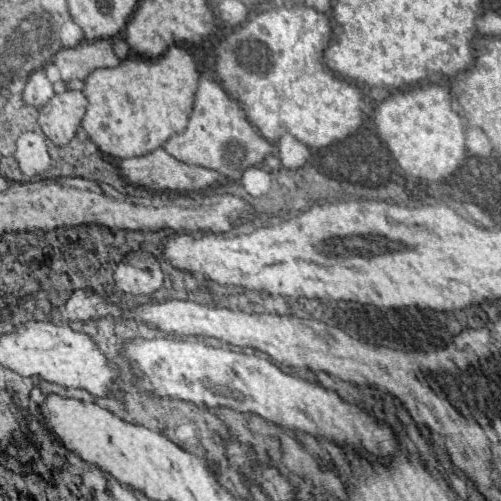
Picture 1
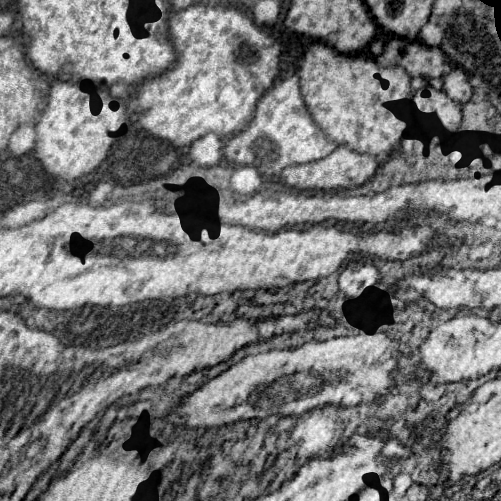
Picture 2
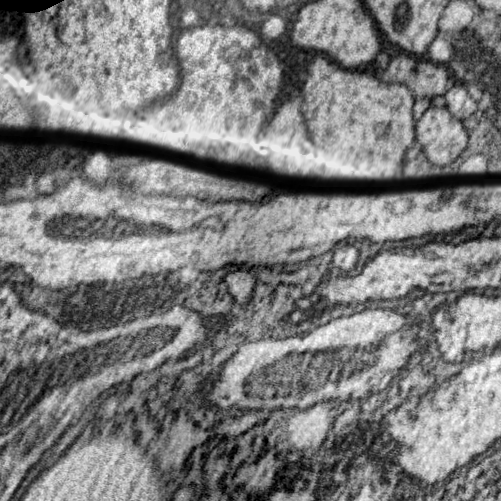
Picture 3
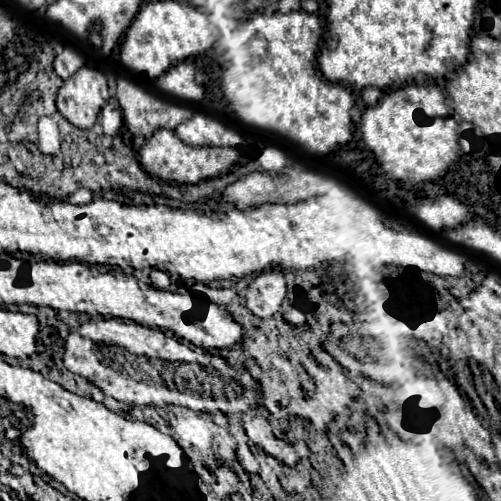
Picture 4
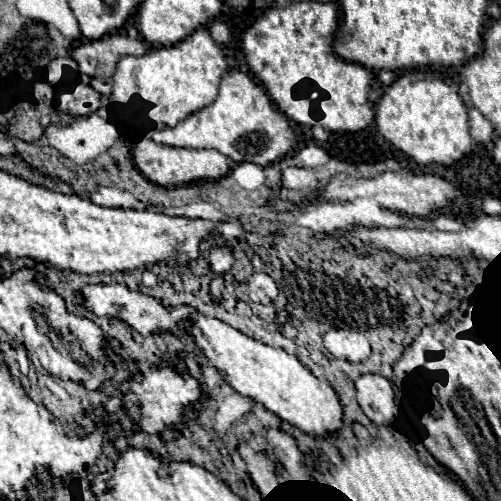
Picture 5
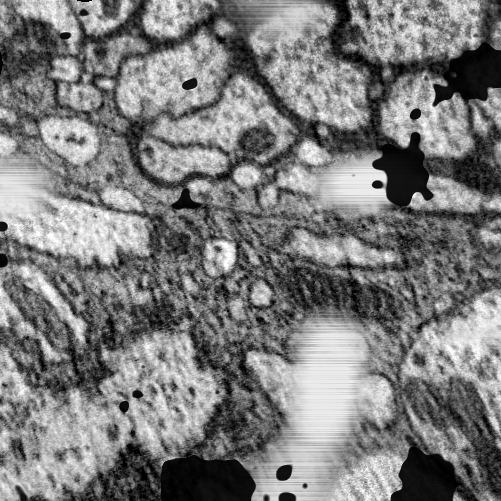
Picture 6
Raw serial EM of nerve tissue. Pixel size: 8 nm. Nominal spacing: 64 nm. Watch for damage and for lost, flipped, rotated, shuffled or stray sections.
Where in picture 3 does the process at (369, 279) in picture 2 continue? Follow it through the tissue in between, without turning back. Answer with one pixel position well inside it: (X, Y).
(344, 257)

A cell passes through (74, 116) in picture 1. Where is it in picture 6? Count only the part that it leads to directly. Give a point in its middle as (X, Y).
(84, 98)

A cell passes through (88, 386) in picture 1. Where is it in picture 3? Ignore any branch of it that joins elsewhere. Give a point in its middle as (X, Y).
(473, 322)

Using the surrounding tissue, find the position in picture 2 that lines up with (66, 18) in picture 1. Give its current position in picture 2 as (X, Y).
(434, 18)

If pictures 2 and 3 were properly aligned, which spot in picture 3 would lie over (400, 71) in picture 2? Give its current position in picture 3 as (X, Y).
(407, 90)

